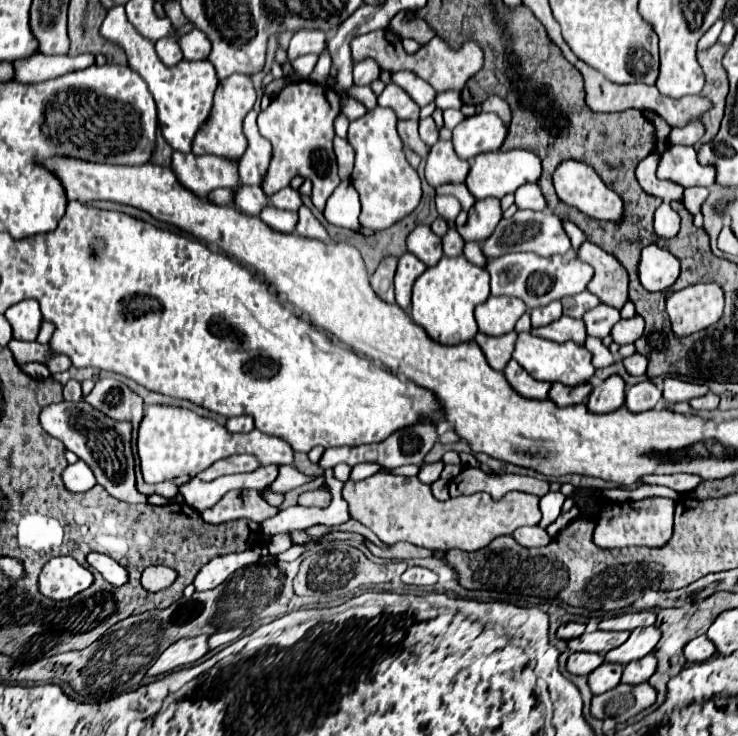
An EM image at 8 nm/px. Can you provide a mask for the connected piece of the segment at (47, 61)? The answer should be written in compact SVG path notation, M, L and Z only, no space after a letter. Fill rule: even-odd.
M34 53L26 59L18 59L12 63L14 65L14 81L34 85L34 83L42 83L48 79L56 79L70 71L86 69L92 63L94 63L94 55L90 55L90 53L78 55L78 57L70 57L70 55L46 57L42 53Z

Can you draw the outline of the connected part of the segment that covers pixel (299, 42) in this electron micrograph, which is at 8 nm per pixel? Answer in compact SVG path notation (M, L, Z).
M302 29L296 31L290 47L288 47L288 59L294 61L300 55L308 55L308 53L322 53L326 49L326 33L320 29Z

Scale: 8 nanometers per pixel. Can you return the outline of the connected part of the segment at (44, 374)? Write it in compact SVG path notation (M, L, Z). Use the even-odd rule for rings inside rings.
M26 363L26 365L20 365L20 369L30 375L32 379L48 379L50 377L50 371L42 365L42 363Z

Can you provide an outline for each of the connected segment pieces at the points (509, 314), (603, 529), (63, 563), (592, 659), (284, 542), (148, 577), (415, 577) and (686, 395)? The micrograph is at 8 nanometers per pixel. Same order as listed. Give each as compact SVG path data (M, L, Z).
M488 297L488 301L482 303L482 305L478 305L476 311L474 311L476 323L478 323L480 331L482 331L484 335L492 335L492 337L510 333L522 313L526 313L526 305L524 305L524 301L520 301L520 299L516 299L516 297Z
M662 497L642 499L626 505L606 503L604 509L592 515L596 521L594 543L604 549L630 546L662 547L672 537L672 515L674 515L674 501Z
M68 555L52 557L40 573L40 593L52 601L66 601L66 599L72 599L74 595L78 595L80 591L88 589L92 585L92 581L94 581L92 571L82 567L74 557L68 557Z
M574 653L568 659L568 671L572 675L588 675L600 663L604 663L604 653Z
M282 533L282 535L274 535L272 539L270 539L270 545L268 545L268 551L270 551L270 555L280 555L280 553L284 553L286 549L290 549L290 537L288 537L288 533Z
M148 567L142 573L142 587L150 593L156 593L170 587L176 581L176 577L178 573L170 567Z
M408 567L402 573L402 583L406 585L434 585L438 581L438 575L424 567Z
M666 377L664 379L664 399L668 403L680 403L680 401L690 401L694 397L706 395L708 387L706 385L694 385L694 383L686 383L674 377Z

